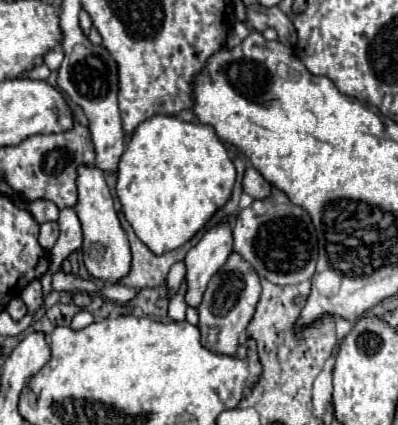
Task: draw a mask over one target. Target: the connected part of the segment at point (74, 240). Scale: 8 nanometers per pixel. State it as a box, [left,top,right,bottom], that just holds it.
[40,207,82,295]

